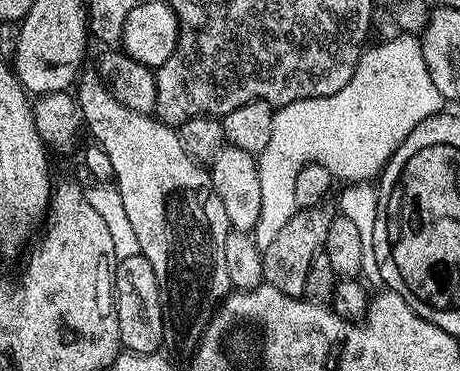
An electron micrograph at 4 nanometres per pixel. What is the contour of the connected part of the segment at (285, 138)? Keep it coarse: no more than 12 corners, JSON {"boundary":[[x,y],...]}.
{"boundary":[[422,42],[359,56],[337,93],[275,111],[253,235],[297,208],[306,164],[374,180],[444,110]]}

